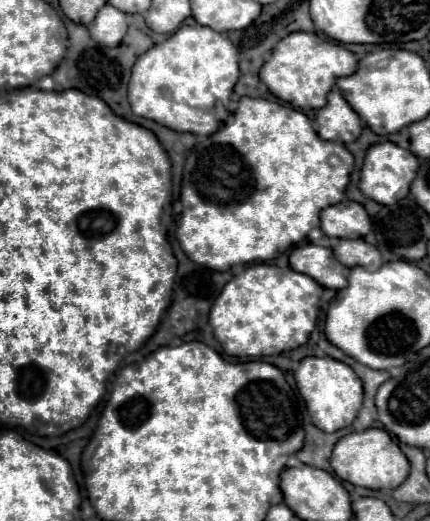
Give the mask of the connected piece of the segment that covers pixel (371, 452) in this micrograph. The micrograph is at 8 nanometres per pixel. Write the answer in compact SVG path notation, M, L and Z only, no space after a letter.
M366 429L360 433L344 435L334 445L330 465L340 479L368 489L396 489L410 471L410 463L406 461L404 453L384 429Z

